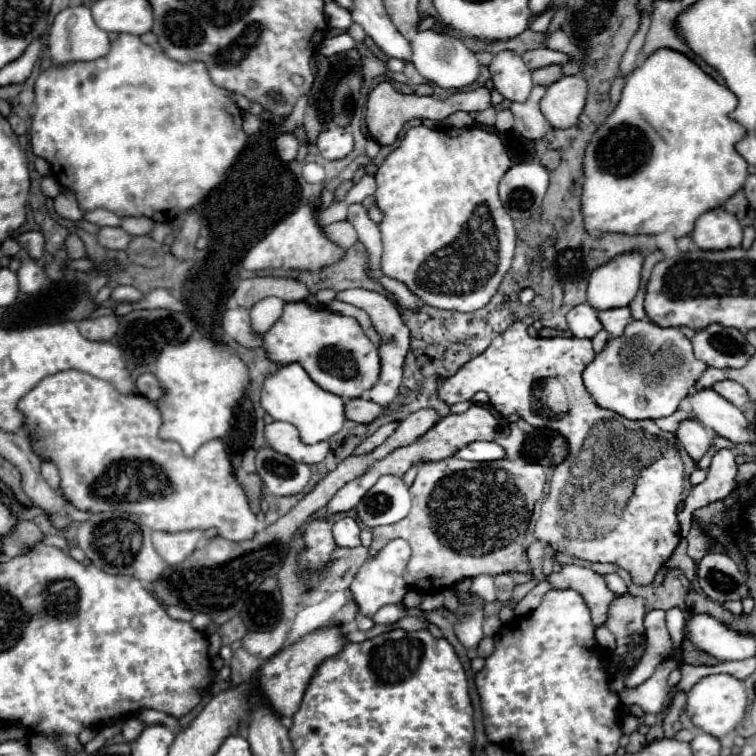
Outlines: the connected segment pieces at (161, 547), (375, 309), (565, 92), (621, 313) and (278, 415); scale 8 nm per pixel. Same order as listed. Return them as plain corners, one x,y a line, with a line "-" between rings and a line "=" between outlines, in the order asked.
191,530
191,532
153,532
153,544
155,550
163,556
167,564
179,564
183,562
197,546
203,532
=
353,288
353,290
343,290
337,294
337,300
353,304
361,310
365,310
371,318
371,324
375,328
375,332
379,334
381,342
377,344
379,350
379,358
381,358
381,376
379,382
369,390
369,398
381,406
387,406
397,394
399,394
399,386
401,386
401,376
403,376
403,364
405,364
405,356
411,350
411,332
407,328
407,324
403,322
399,308
393,300
389,300
385,294
373,292
373,290
365,290
365,288
=
563,76
555,84
547,86
547,94
541,100
541,112
553,128
571,128
571,126
577,124
579,114
583,112
585,94
587,94
585,78
581,78
581,76
=
627,306
623,308
609,308
609,310
601,310
599,312
599,320
603,324
603,328
615,338
615,336
621,336
625,326
629,322
633,322
633,316
631,316
631,310
=
295,362
279,366
275,372
269,372
265,376
263,388
261,388
261,406
267,414
273,416
273,420
283,420
283,422
295,424
299,428
301,440
305,444
329,440
333,434
337,434
341,430
341,426
345,422
343,398
317,386
311,380
311,376
305,372
305,368

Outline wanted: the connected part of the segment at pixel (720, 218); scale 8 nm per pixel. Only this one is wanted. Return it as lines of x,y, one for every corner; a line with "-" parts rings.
713,208
697,218
691,238
703,250
733,248
741,244
743,228
735,214
725,208

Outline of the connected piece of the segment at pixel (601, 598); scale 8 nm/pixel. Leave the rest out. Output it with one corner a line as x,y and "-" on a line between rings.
565,566
561,572
551,574
547,578
553,588
575,588
583,600
587,600
587,606
591,608
593,624
605,626
609,618
609,606
615,600
615,592
607,588
605,576
583,566

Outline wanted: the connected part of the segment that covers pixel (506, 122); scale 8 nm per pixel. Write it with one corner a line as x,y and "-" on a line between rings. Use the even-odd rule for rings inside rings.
501,110
501,112
497,112
495,128
497,128
499,132
507,132
507,130
513,128
513,116
511,116
511,110

